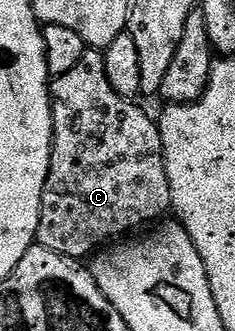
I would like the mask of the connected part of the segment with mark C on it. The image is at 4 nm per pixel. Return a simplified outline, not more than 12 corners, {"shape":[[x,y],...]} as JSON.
{"shape":[[104,50],[51,83],[36,242],[85,261],[173,206]]}

